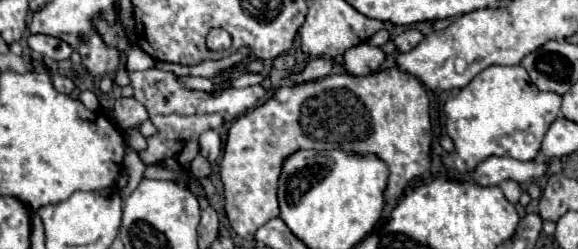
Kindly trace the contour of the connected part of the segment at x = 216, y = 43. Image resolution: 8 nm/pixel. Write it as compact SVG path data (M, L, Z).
M212 28L212 30L208 32L208 36L206 36L206 46L208 46L210 50L228 50L230 44L232 44L232 38L230 38L228 32L222 30L222 28Z

